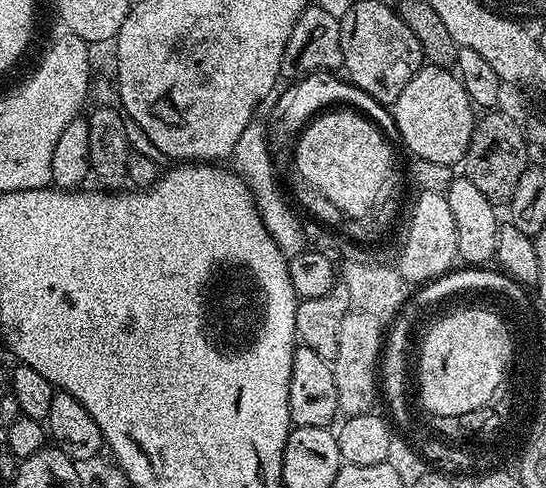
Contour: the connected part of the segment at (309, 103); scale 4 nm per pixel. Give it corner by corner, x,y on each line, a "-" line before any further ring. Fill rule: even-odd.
316,72
310,73
306,77
301,77
295,80
278,99
276,103
276,109
274,115
276,121
271,126
270,134
268,137
270,143
271,160
277,166
282,167
286,161
287,163
293,156
293,150
295,148
298,137
301,136
302,130
306,125
310,123
318,114
330,108
339,106
338,103
344,103
347,108
356,110
363,116
369,118
374,122
376,126
383,132
383,136
389,142
396,143
401,140
399,135
399,128
396,127
394,114
387,107
376,99
372,98
372,95
368,95
366,91
361,91
360,87
356,87
350,83
349,80
342,78
333,72

